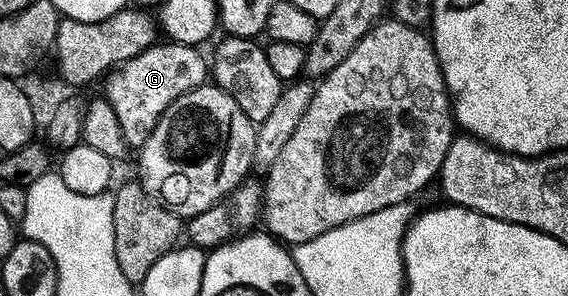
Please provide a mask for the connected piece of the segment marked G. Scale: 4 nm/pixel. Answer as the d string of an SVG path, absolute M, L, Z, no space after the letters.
M158 41L153 47L144 49L144 53L126 63L119 63L109 72L104 97L116 111L120 129L131 148L141 148L142 142L152 133L156 121L160 121L172 101L207 82L208 59L200 52L197 46Z

